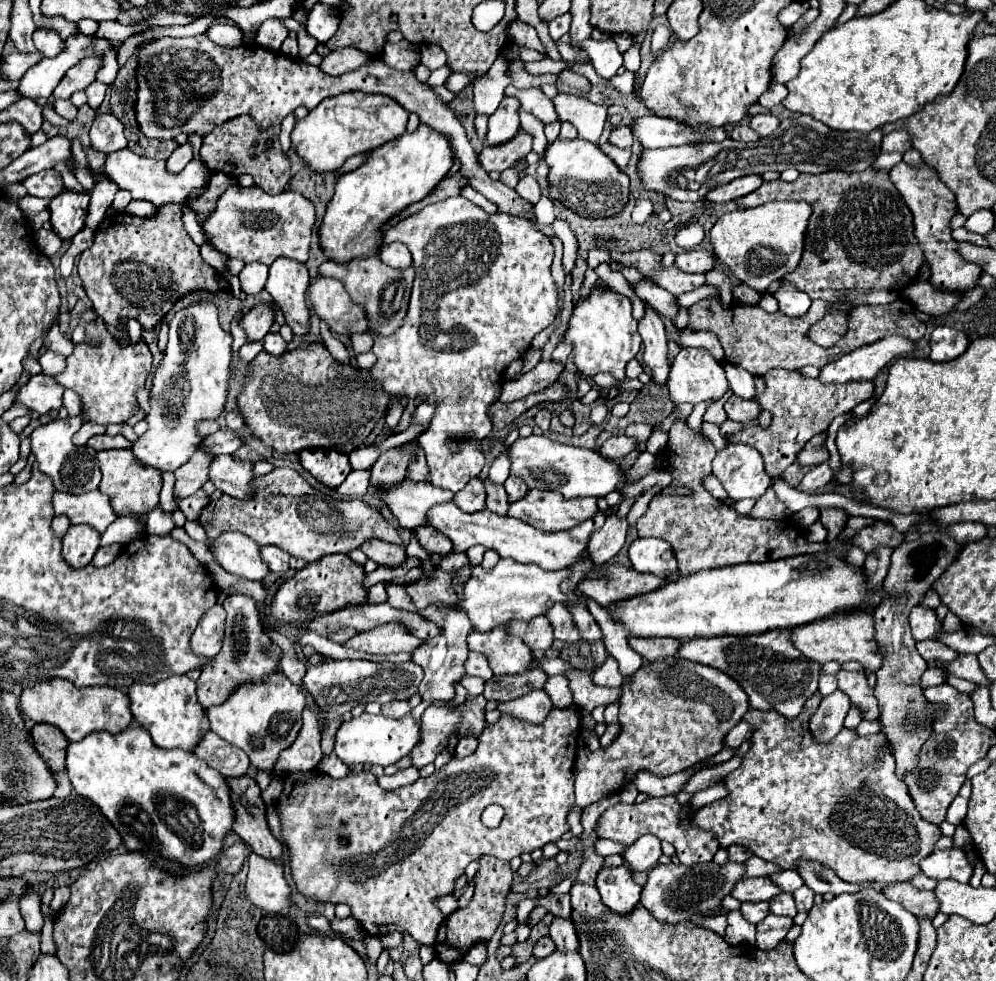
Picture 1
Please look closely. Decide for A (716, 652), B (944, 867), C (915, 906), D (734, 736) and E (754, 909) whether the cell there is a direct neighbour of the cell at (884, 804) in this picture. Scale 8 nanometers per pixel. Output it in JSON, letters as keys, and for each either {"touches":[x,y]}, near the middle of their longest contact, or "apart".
{"A":{"touches":[780,713]},"B":{"touches":[924,858]},"C":{"touches":[896,883]},"D":{"touches":[753,727]},"E":"apart"}

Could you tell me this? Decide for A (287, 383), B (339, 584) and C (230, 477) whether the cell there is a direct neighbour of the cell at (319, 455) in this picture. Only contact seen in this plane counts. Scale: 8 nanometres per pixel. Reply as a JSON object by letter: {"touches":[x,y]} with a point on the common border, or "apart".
{"A":{"touches":[323,448]},"B":"apart","C":"apart"}

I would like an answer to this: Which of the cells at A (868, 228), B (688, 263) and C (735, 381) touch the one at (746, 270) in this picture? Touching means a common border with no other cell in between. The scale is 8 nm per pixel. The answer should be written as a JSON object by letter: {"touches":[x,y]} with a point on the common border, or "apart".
{"A":{"touches":[805,230]},"B":{"touches":[715,255]},"C":"apart"}

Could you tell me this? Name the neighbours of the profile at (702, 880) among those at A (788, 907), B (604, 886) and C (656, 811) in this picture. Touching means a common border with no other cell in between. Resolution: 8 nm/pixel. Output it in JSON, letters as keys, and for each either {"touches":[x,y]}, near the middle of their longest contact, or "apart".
{"A":"apart","B":{"touches":[640,895]},"C":{"touches":[696,863]}}

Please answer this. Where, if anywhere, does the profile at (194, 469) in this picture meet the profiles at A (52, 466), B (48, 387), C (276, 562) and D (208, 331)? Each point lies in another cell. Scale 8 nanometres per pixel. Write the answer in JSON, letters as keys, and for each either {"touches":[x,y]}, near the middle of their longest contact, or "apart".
{"A":"apart","B":"apart","C":"apart","D":{"touches":[187,462]}}

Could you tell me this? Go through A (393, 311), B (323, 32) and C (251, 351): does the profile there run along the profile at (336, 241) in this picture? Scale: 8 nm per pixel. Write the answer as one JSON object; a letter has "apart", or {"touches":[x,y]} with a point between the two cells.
{"A":{"touches":[352,258]},"B":"apart","C":"apart"}

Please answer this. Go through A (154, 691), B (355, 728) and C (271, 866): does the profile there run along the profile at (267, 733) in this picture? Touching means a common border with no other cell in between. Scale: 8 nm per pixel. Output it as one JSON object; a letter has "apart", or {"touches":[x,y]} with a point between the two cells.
{"A":{"touches":[207,718]},"B":"apart","C":"apart"}

